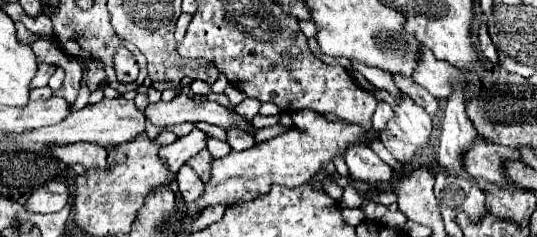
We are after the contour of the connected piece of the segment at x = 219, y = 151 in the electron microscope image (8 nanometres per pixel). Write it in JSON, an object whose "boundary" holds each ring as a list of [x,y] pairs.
{"boundary":[[[208,136],[207,139],[207,149],[211,153],[211,155],[214,157],[214,159],[219,159],[221,157],[224,157],[230,151],[232,150],[228,143],[225,141],[220,141],[216,138],[213,138],[211,136]]]}

